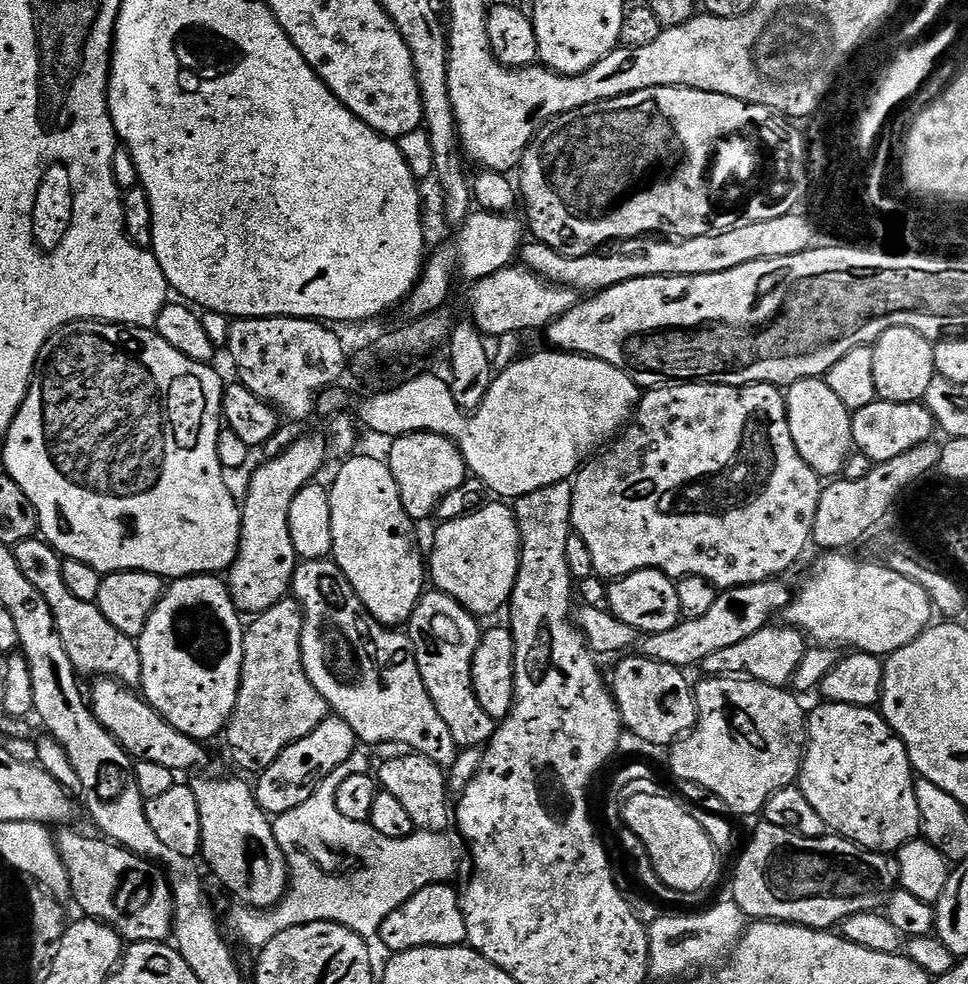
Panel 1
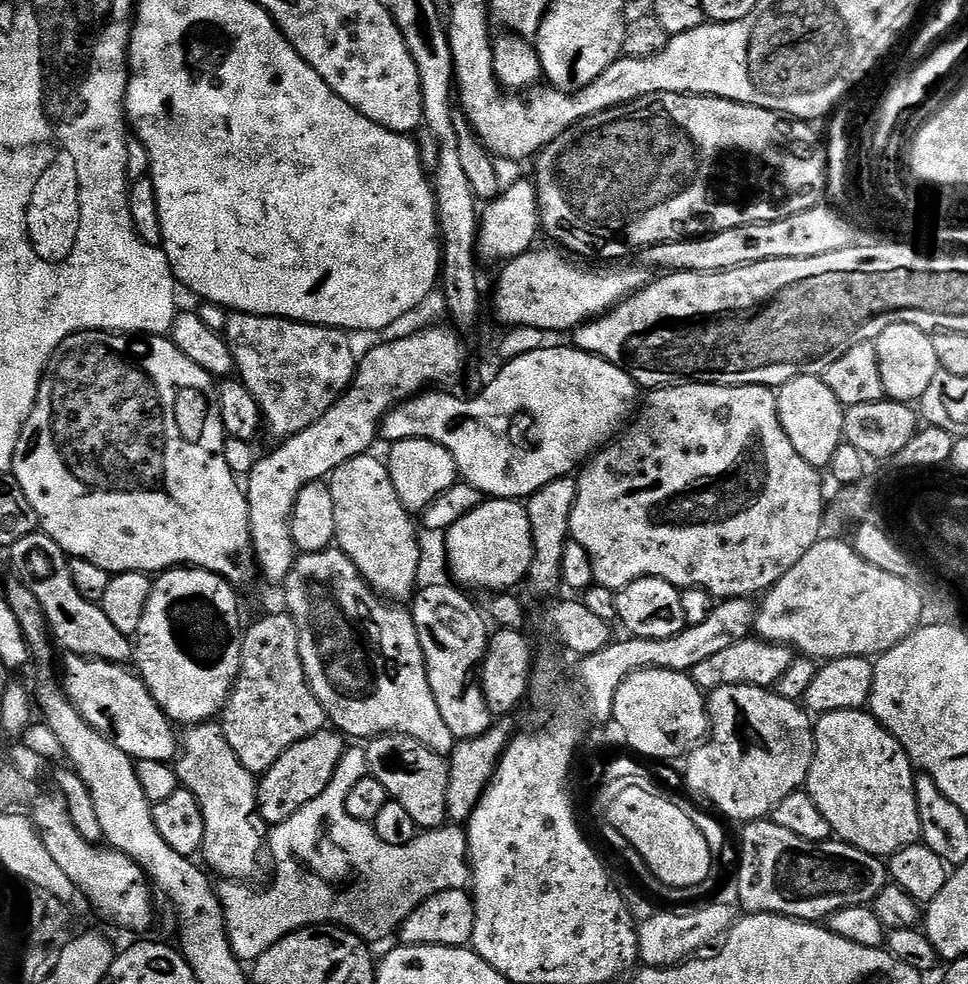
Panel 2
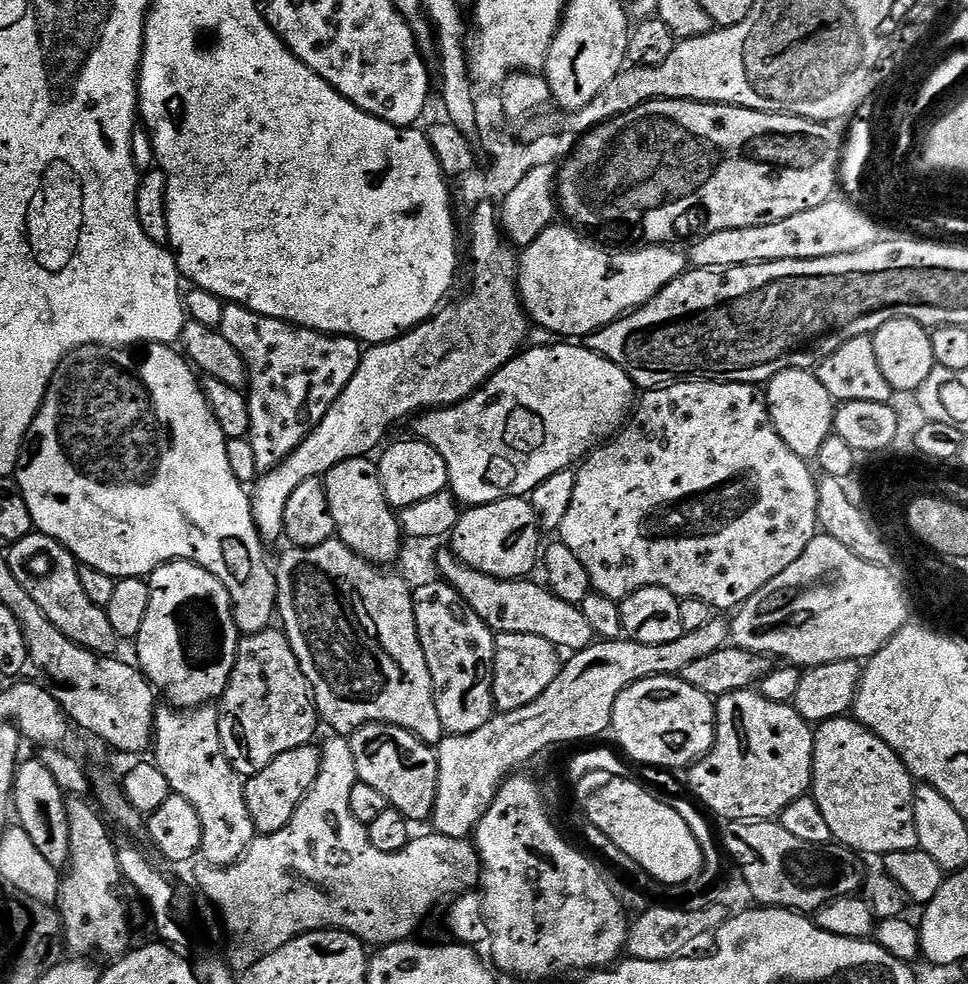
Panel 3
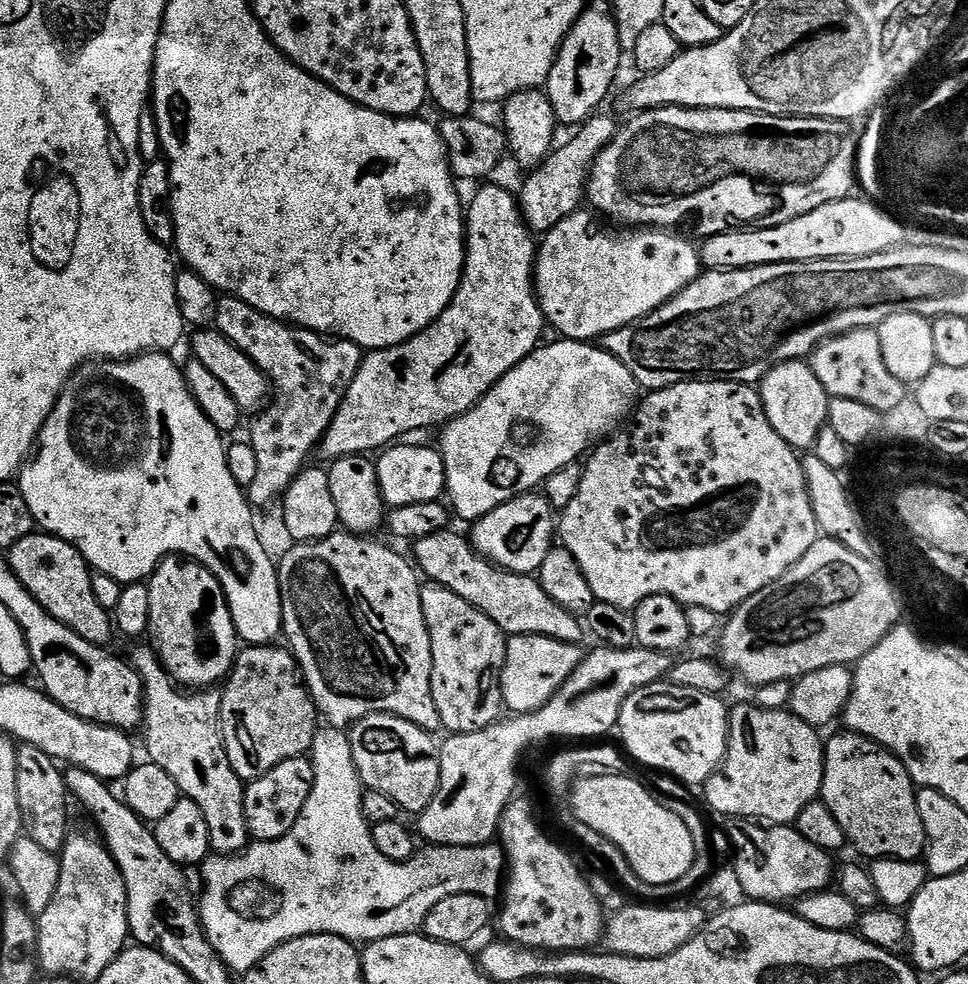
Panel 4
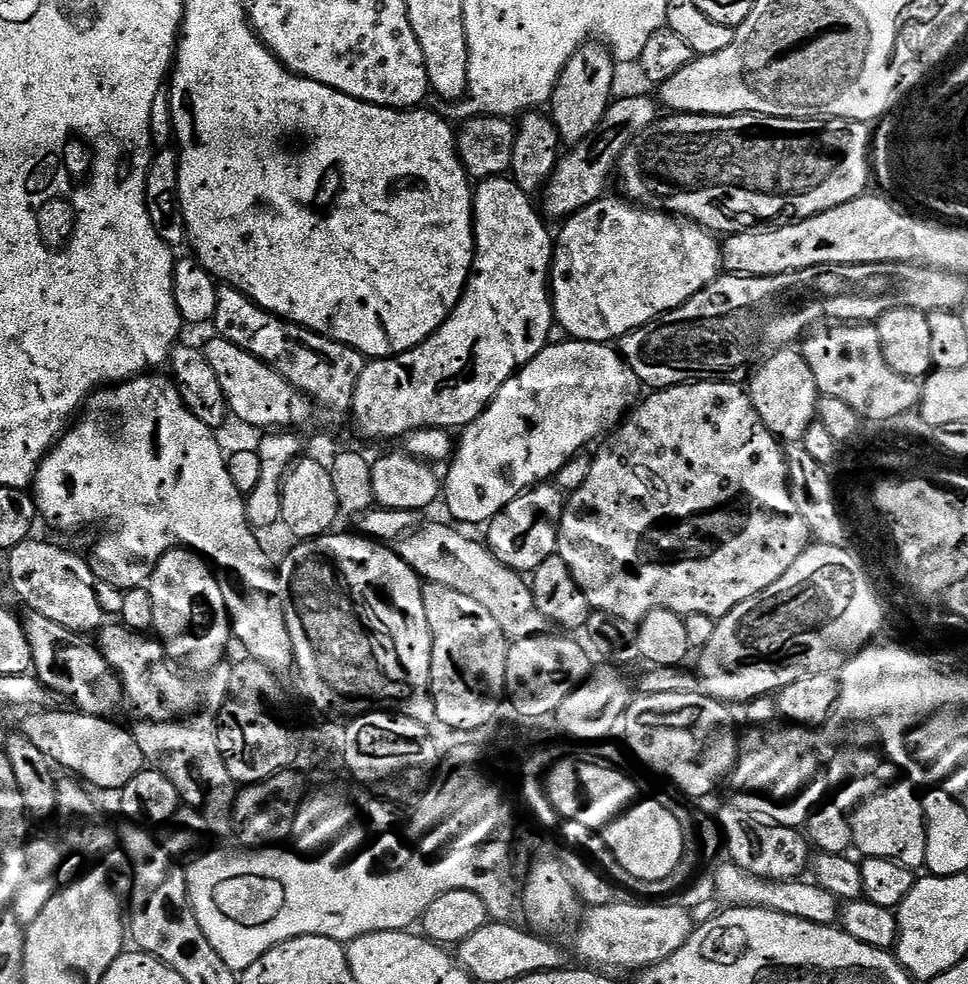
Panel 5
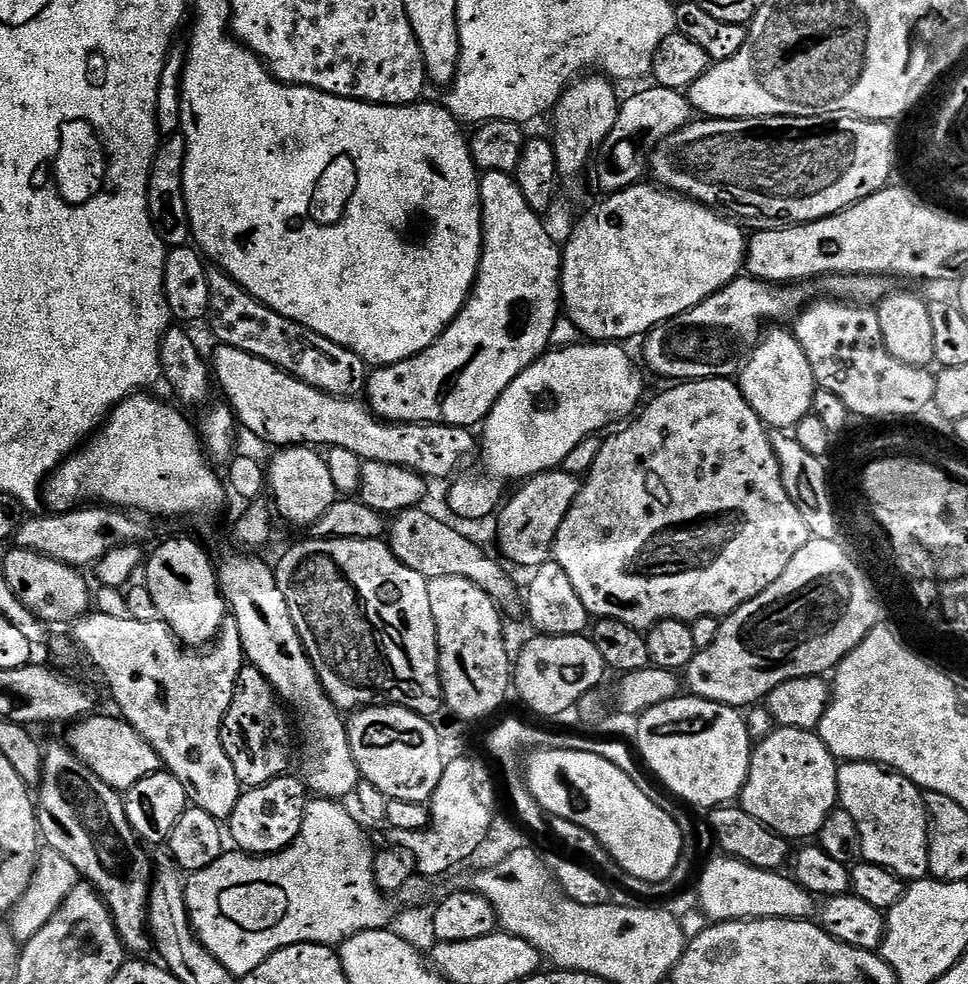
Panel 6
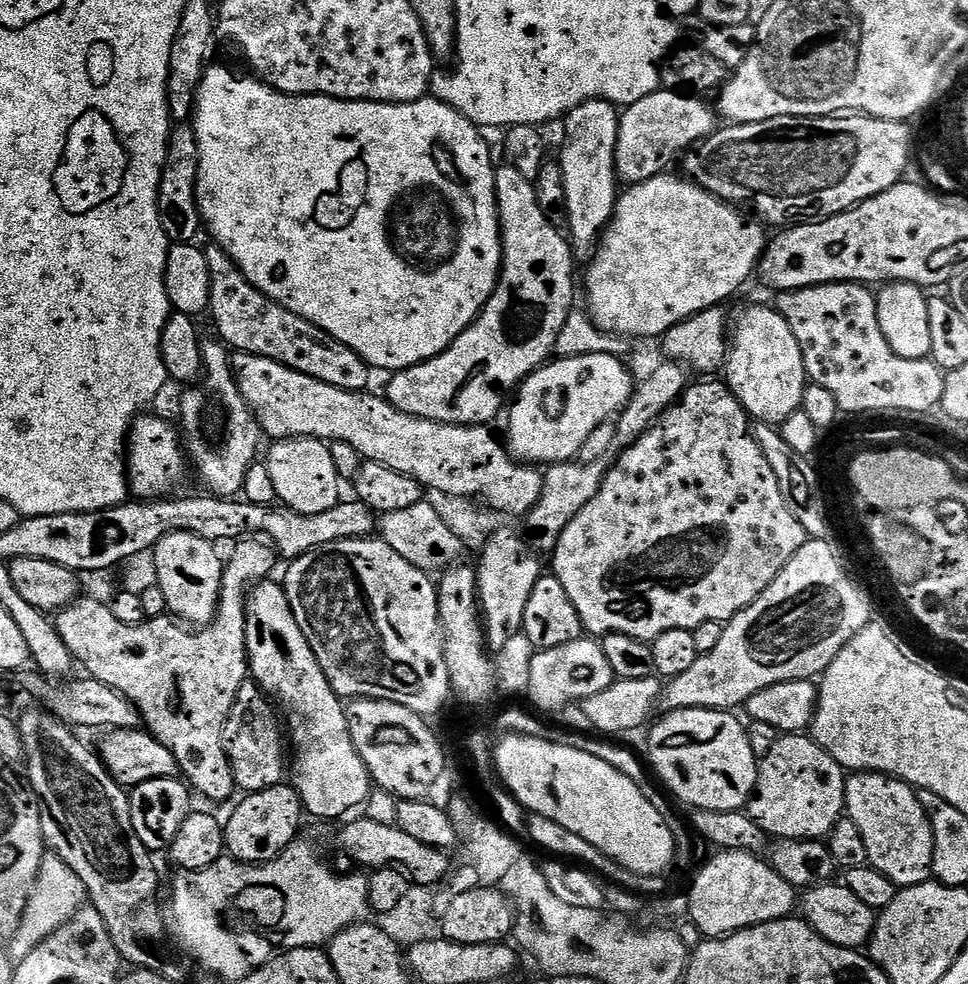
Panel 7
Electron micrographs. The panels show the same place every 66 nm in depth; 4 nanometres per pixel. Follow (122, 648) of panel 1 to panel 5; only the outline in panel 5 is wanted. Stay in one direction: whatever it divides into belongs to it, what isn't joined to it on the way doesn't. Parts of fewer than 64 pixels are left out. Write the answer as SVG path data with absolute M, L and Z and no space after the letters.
M36 539L23 540L6 552L8 580L17 598L27 605L29 611L42 614L42 618L50 618L50 622L58 622L58 626L66 626L66 630L81 634L99 633L106 617L102 606L98 606L98 581L93 565L60 544Z

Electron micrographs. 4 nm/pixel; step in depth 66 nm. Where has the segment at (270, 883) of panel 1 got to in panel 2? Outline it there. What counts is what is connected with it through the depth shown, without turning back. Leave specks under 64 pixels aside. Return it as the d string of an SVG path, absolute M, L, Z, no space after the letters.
M219 723L193 724L183 733L182 747L174 761L176 779L187 792L198 798L198 806L202 806L202 818L206 822L206 834L202 849L203 863L213 873L224 876L228 882L244 882L256 872L256 863L260 860L260 851L266 848L266 825L260 816L258 802L256 801L257 777L247 772L238 762L234 750L230 750L230 742L226 742L223 727Z

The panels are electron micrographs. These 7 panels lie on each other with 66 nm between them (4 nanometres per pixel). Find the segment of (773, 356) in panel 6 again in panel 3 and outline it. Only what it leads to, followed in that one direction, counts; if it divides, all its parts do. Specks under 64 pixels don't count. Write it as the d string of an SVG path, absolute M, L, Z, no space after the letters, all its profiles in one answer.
M791 368L778 374L766 385L766 399L772 425L778 430L782 442L786 442L786 446L790 446L790 450L803 460L815 461L823 443L833 435L832 423L837 409L826 386L818 382L815 371Z

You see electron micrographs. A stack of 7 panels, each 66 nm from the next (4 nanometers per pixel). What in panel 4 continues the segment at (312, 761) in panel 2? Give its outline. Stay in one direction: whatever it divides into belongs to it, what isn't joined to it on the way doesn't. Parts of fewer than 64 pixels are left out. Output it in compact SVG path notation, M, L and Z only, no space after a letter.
M308 756L290 758L262 774L262 778L247 781L244 813L249 837L253 841L277 840L290 834L298 814L302 814L302 806L306 806L306 798L310 798L310 790L314 790L314 766Z

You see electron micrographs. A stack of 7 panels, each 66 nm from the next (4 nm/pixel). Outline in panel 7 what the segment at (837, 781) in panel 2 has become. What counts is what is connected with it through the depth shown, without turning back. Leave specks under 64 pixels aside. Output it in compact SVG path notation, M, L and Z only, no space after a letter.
M854 772L844 782L844 810L858 826L871 867L877 868L900 888L913 888L933 879L934 834L917 789L882 772Z

